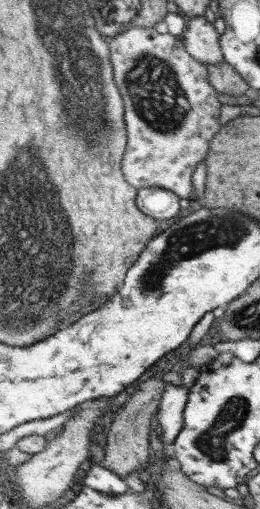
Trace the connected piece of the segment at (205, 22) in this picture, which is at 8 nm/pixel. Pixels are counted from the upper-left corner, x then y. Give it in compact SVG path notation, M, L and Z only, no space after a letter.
M193 17L183 35L187 50L207 66L223 66L226 53L222 47L222 35L207 17Z

